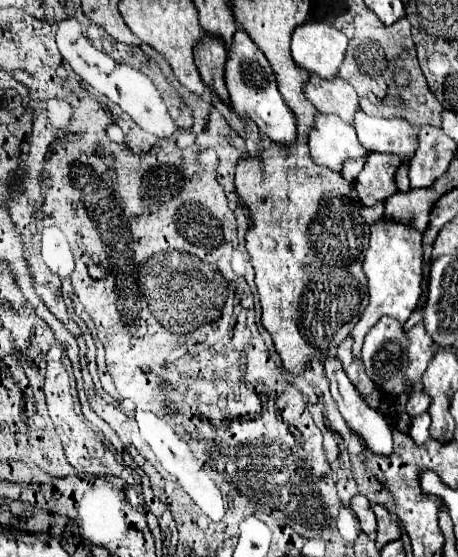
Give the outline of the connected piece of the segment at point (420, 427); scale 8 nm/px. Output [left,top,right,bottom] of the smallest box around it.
[409,412,431,444]

